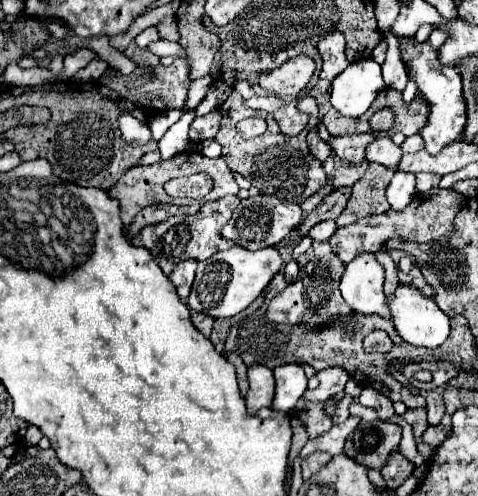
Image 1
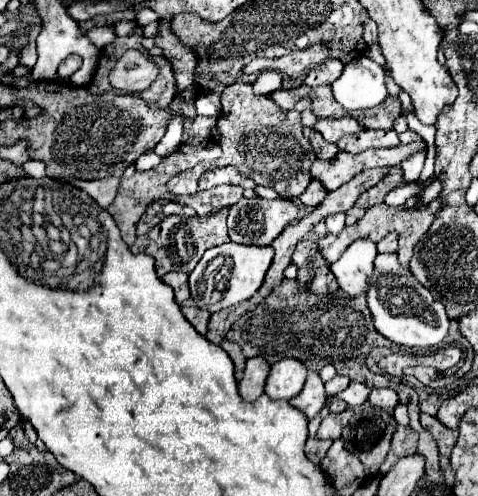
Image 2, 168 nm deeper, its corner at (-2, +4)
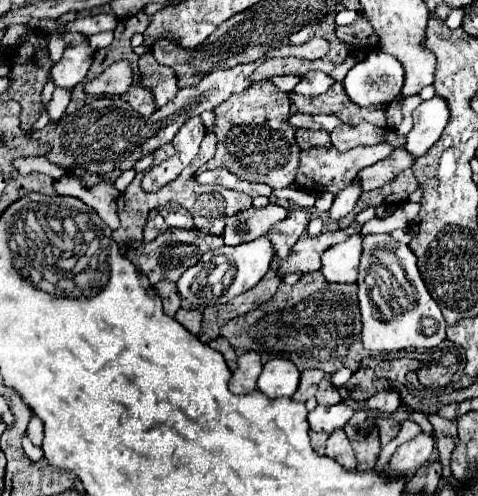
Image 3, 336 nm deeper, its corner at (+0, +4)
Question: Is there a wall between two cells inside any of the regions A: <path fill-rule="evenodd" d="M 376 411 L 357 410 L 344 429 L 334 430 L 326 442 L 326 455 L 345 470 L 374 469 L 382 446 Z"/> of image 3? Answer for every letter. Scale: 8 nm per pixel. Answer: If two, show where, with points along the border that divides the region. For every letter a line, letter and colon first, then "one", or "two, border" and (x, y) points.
A: two, border (344, 429), (343, 431), (354, 453), (356, 468)

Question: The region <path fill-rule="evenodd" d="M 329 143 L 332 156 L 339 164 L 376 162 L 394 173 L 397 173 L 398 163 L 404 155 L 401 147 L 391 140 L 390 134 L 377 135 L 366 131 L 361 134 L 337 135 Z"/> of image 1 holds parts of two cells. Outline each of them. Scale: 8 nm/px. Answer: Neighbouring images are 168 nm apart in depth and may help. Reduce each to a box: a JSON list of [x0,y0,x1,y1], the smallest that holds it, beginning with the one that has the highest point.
[[329,131,377,165],[366,134,403,173]]

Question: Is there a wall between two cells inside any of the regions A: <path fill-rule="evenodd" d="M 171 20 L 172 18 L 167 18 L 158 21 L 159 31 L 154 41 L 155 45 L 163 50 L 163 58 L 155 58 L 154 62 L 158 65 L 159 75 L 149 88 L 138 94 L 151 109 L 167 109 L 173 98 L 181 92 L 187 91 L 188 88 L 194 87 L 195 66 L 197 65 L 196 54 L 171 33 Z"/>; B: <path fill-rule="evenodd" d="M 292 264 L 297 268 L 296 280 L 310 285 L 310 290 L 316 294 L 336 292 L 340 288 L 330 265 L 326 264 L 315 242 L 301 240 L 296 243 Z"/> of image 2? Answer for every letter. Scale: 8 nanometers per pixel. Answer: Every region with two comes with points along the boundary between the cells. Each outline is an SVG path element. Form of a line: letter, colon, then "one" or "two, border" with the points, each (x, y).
A: two, border (162, 58), (168, 61), (173, 71), (176, 95)
B: one

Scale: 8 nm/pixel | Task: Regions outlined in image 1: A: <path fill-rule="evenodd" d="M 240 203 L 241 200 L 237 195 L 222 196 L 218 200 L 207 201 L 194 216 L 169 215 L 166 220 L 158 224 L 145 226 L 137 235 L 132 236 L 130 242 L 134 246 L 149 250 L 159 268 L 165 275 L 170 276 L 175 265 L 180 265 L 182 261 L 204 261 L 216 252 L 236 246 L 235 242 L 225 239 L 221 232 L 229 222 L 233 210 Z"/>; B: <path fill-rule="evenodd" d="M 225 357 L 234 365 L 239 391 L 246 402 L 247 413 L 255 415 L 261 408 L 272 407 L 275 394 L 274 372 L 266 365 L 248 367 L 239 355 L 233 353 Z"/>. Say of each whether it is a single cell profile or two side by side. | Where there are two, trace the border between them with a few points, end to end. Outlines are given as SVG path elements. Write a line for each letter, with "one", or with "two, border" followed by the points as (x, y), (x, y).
A: one
B: two, border (248, 367), (246, 372), (248, 389), (244, 396)

